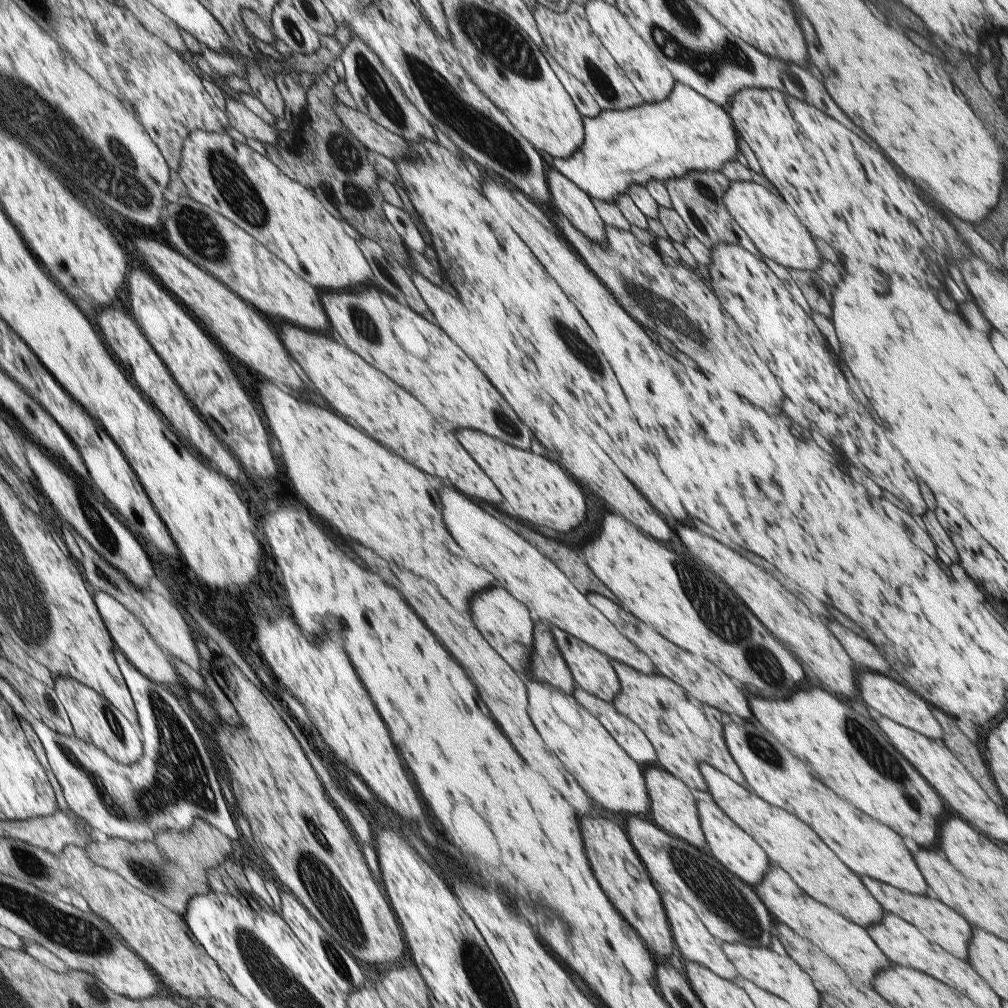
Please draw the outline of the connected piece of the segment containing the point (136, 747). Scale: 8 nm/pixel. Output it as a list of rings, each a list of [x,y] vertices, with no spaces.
[[[61,676],[53,678],[53,690],[55,690],[61,706],[67,712],[67,718],[69,718],[77,738],[95,744],[109,758],[113,758],[121,764],[127,764],[127,766],[135,764],[143,756],[143,740],[141,740],[139,730],[133,724],[129,724],[129,720],[101,694],[97,694],[95,690],[91,690],[89,686],[77,682],[73,678],[61,678]]]

